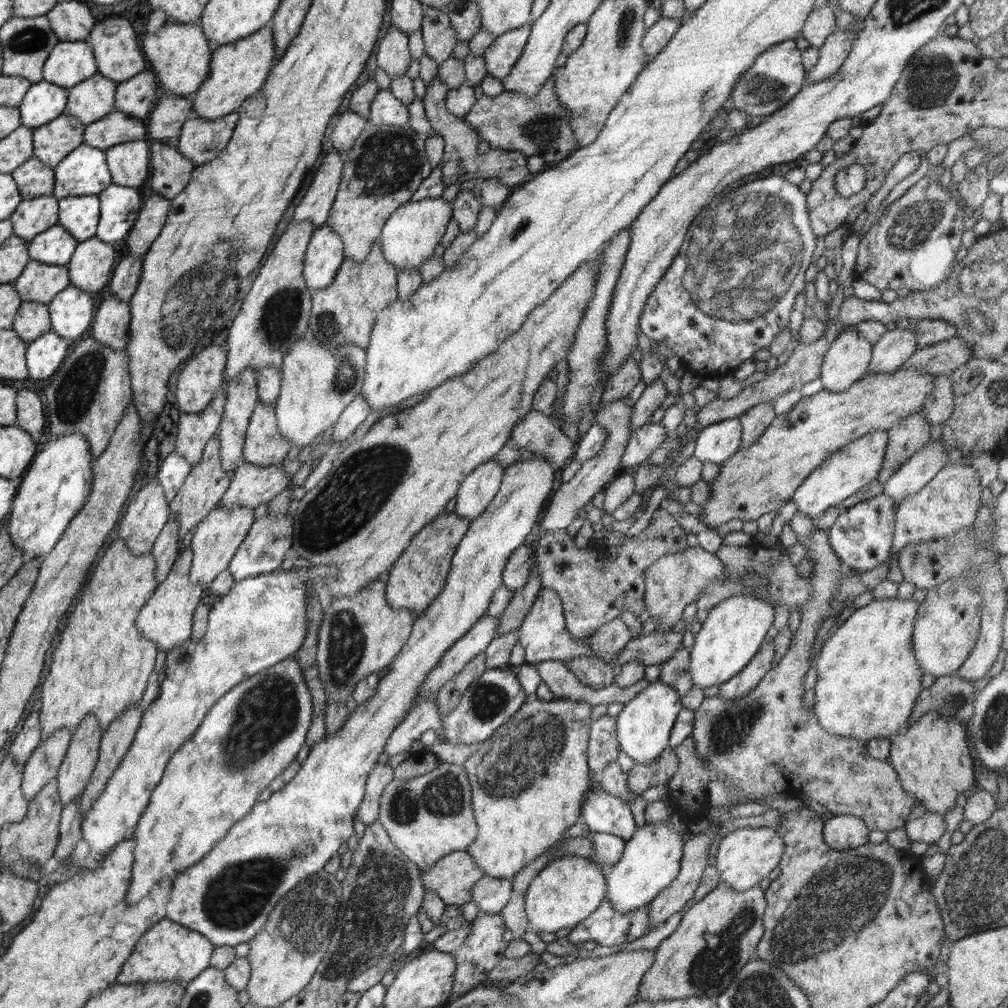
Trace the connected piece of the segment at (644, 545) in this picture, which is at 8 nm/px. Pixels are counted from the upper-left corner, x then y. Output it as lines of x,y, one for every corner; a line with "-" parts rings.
662,508
652,514
648,528
639,535
627,537
624,535
620,546
617,546
615,555
607,555
604,540
590,541
585,548
577,548
575,537
570,537
565,530
545,532
538,540
534,554
534,565
538,571
543,587
555,590
561,598
562,610
565,618
565,627
574,639
589,638
598,628
610,620
619,618
627,608
637,617
645,610
645,568
654,564
664,555
684,552
689,546
686,542
687,534
679,526
677,520

